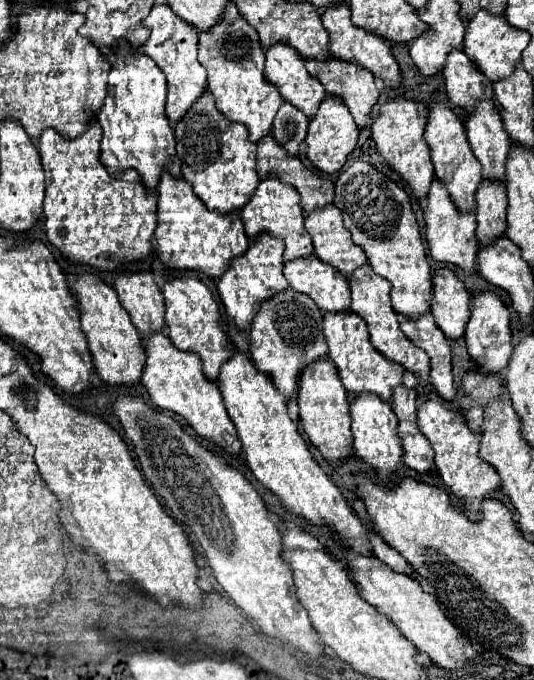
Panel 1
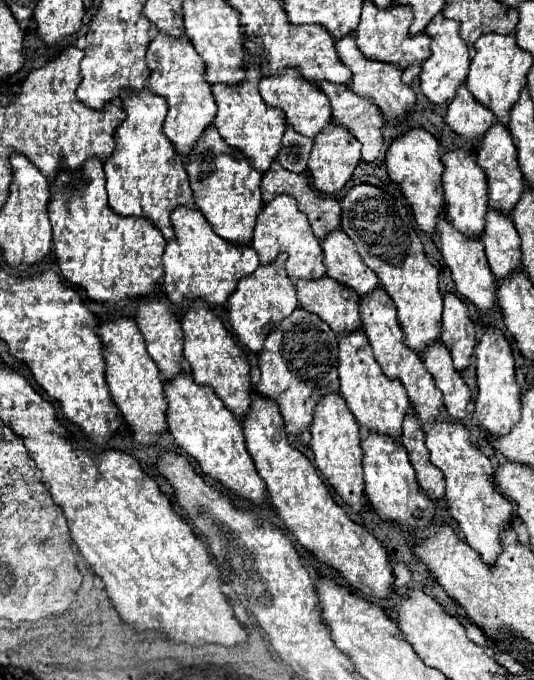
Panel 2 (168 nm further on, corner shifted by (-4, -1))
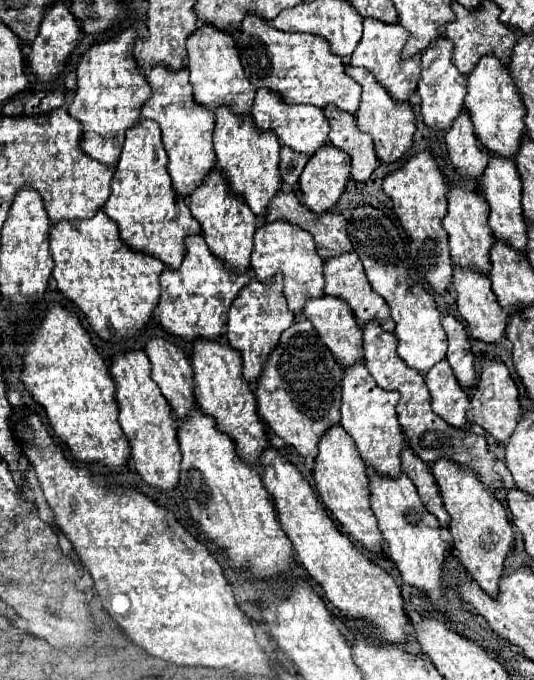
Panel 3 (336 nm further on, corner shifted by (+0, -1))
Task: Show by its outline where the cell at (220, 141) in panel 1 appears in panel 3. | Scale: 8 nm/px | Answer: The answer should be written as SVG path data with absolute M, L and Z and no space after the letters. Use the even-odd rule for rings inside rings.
M212 170L202 186L196 188L196 192L188 198L192 216L200 222L204 240L210 248L210 252L220 258L230 272L244 272L250 268L250 252L254 244L254 232L256 232L256 216L244 204L240 196L230 196L228 184L224 176L216 170Z

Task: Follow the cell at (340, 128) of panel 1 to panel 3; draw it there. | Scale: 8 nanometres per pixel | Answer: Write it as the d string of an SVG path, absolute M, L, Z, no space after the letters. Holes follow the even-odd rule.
M334 146L320 148L300 174L302 202L314 214L330 212L350 178L350 156Z

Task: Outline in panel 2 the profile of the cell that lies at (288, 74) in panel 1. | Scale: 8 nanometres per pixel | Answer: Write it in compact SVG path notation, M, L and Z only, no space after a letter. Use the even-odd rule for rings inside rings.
M286 68L284 72L280 72L280 76L264 78L260 82L260 96L264 98L264 102L268 106L282 108L288 124L292 124L296 128L296 132L300 132L308 138L314 138L332 120L330 102L324 96L324 92L320 88L312 88L312 84L308 84L308 80L300 80L300 74L292 72L292 68Z

